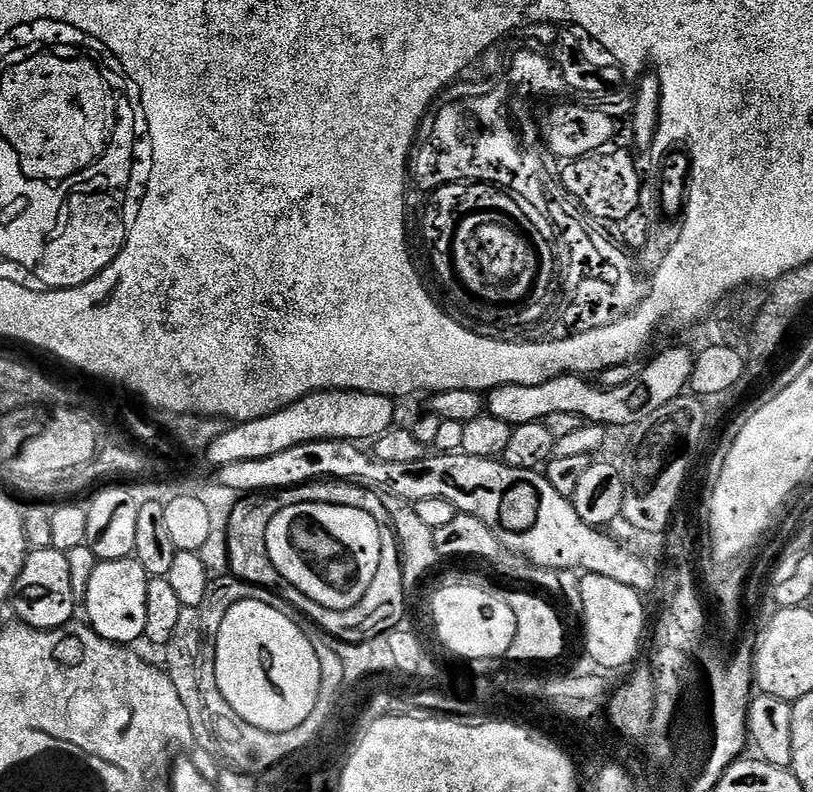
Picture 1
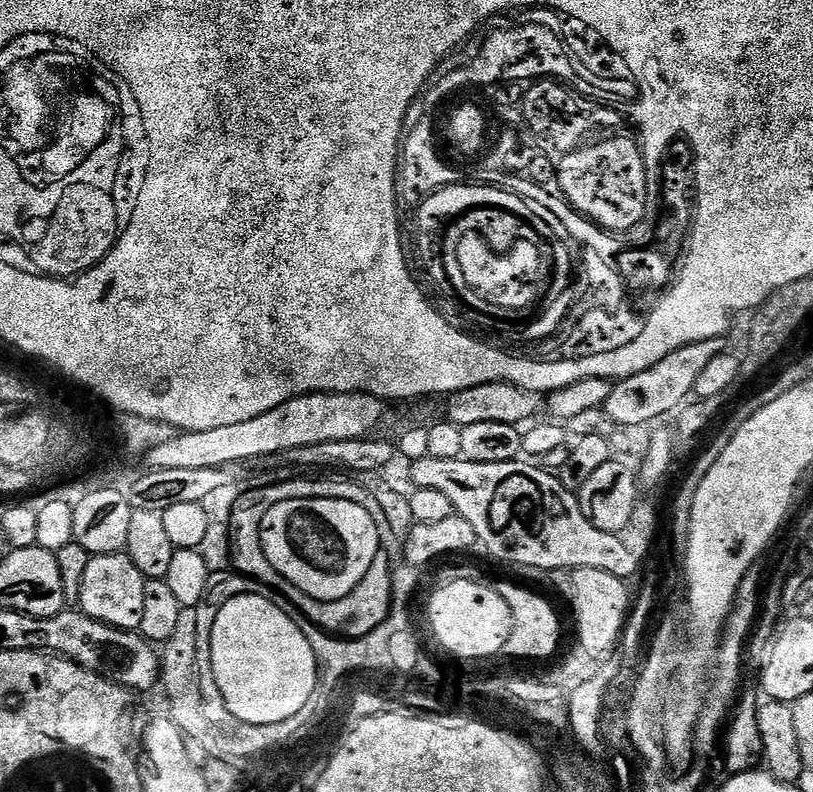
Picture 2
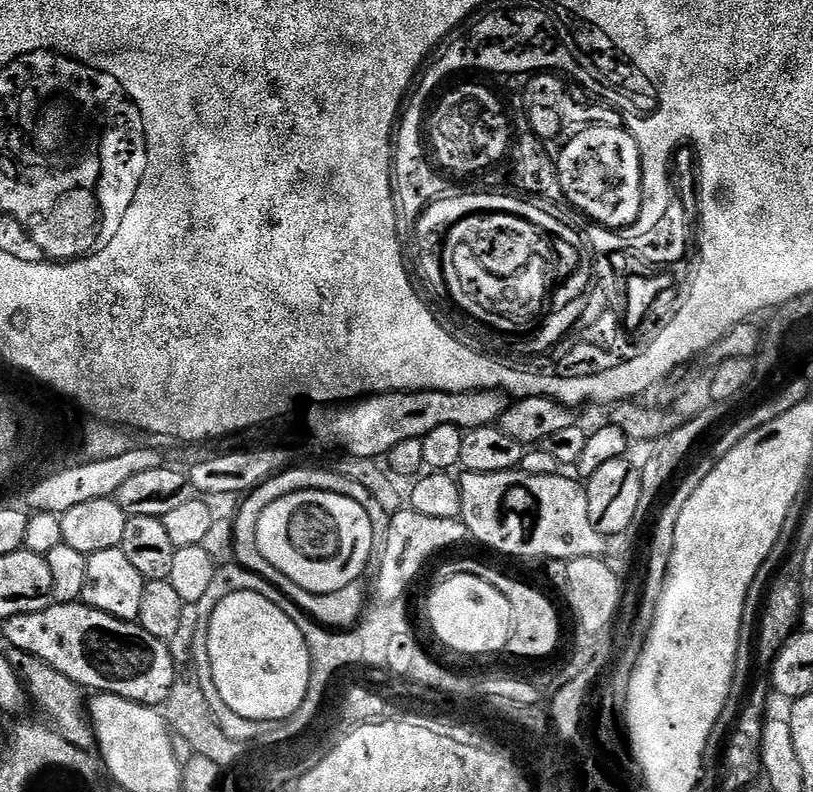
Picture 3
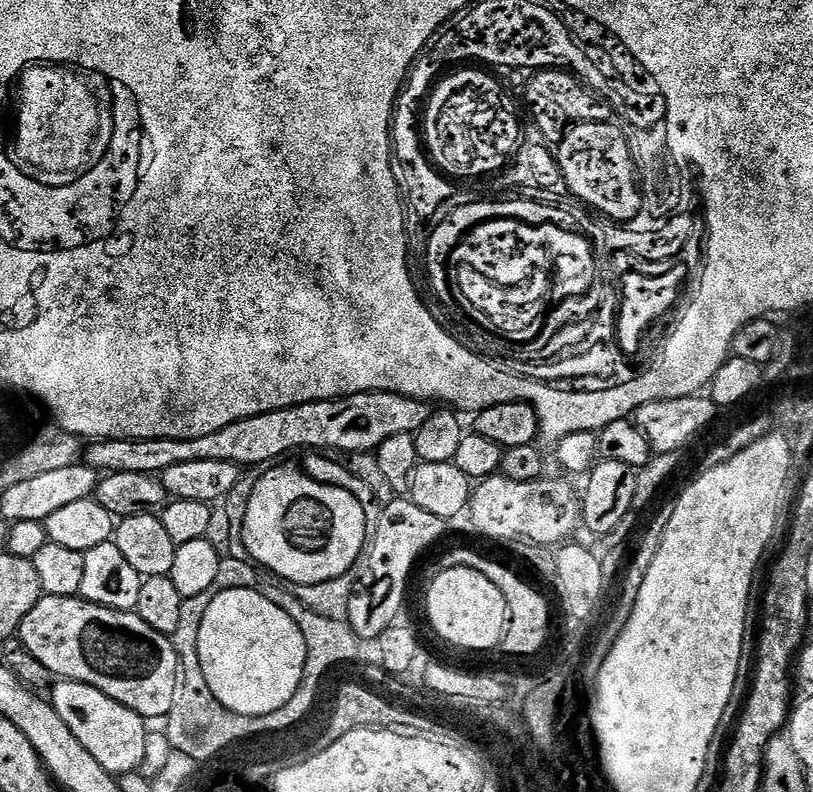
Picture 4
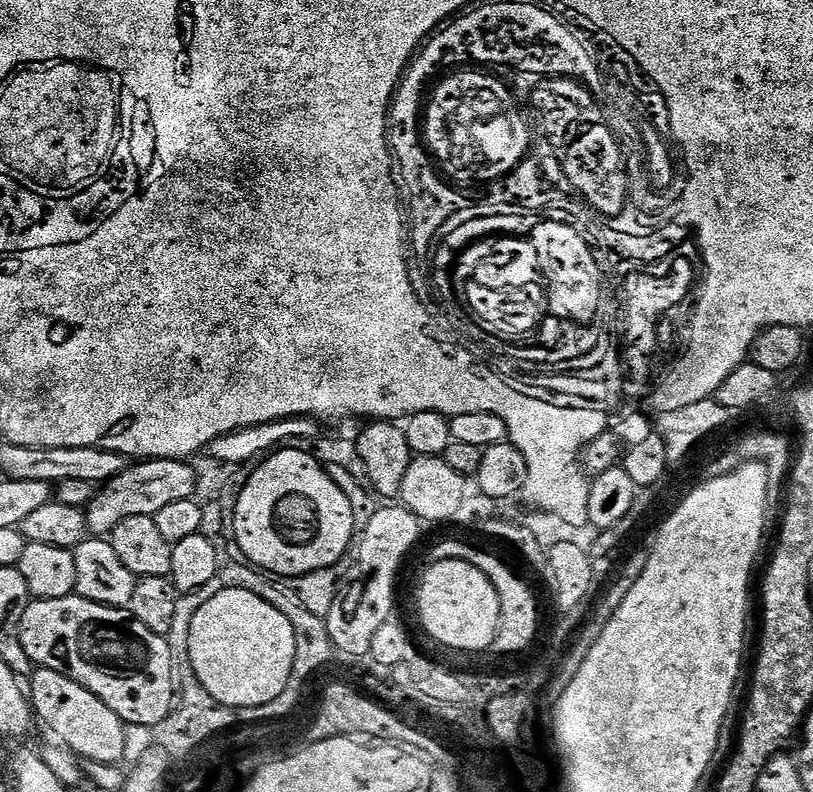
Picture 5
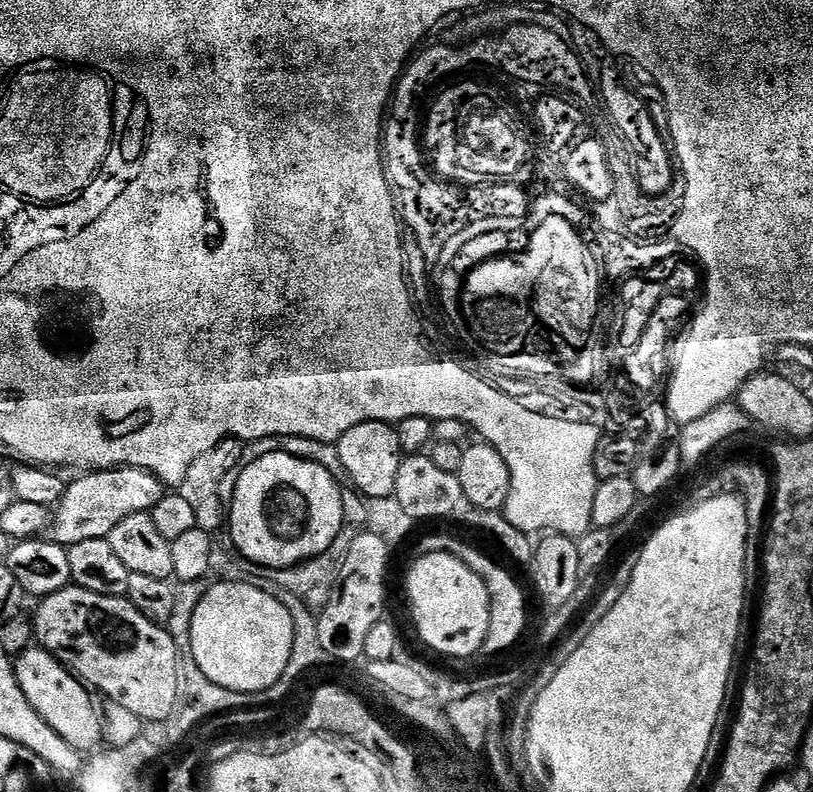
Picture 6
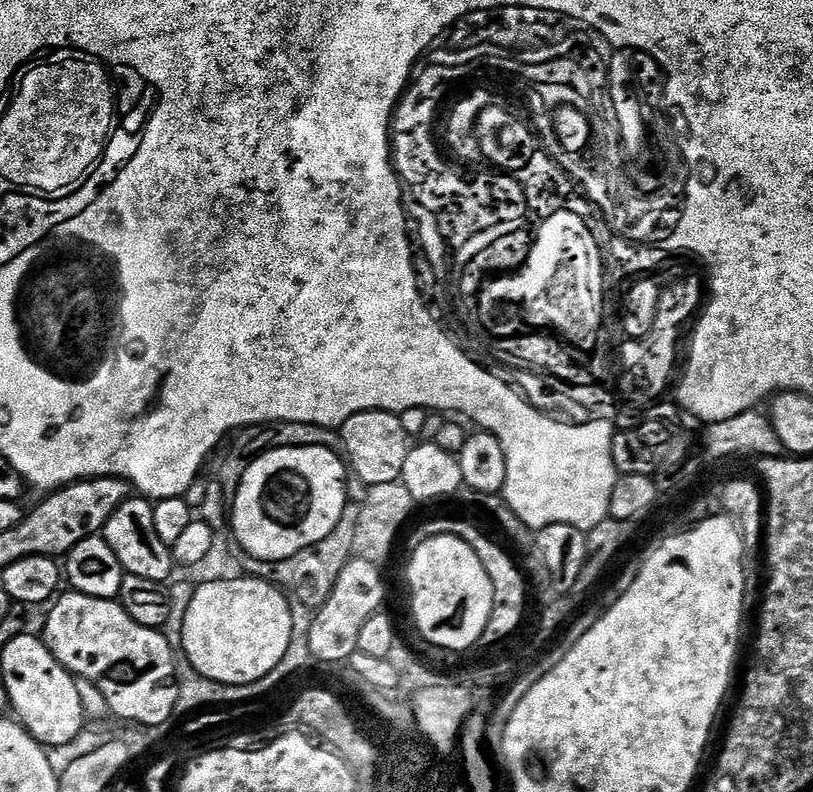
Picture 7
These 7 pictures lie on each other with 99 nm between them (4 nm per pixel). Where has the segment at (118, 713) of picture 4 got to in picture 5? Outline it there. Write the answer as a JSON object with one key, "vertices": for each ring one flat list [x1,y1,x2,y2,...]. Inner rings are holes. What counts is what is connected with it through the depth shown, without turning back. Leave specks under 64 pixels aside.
{"vertices":[[37,667,36,673,32,676,32,692,30,688,30,703,35,715,57,736,59,743,67,748,69,752,75,754,81,761,93,760,103,764,115,764,124,759,124,736,126,725,123,720,110,710,90,690,86,690,77,680,70,676,63,676,61,672,55,672,49,668]]}

